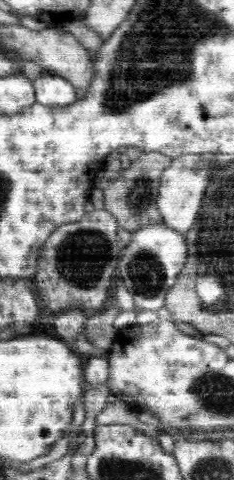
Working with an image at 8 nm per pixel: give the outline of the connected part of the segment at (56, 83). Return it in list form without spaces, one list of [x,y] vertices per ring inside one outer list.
[[[44,72],[32,84],[36,102],[46,107],[66,107],[78,101],[76,87],[59,75]]]

